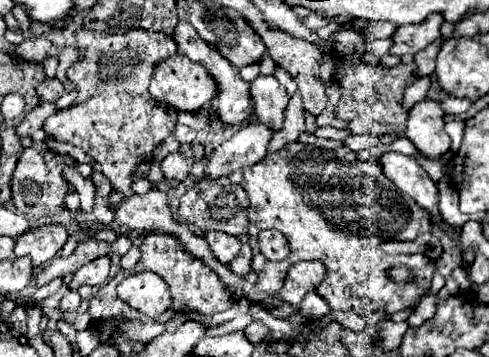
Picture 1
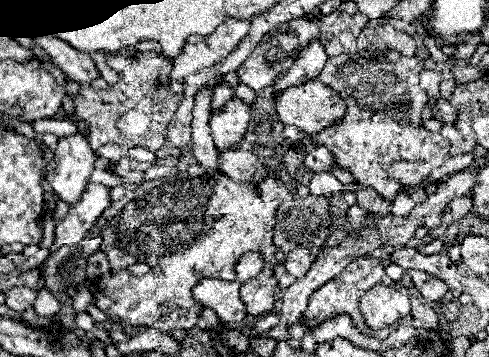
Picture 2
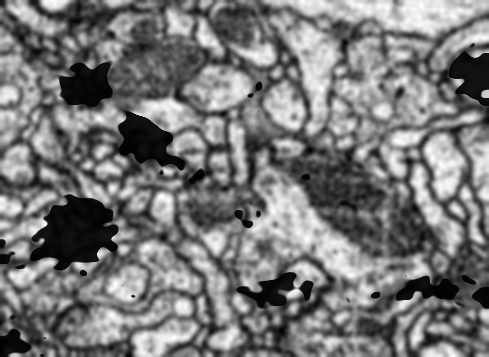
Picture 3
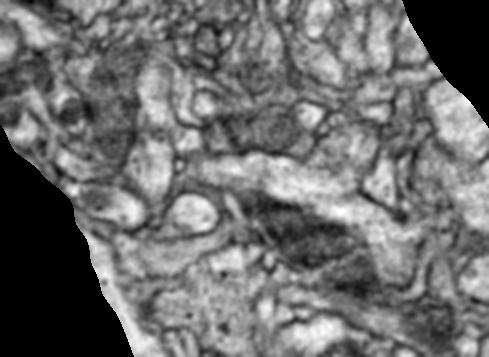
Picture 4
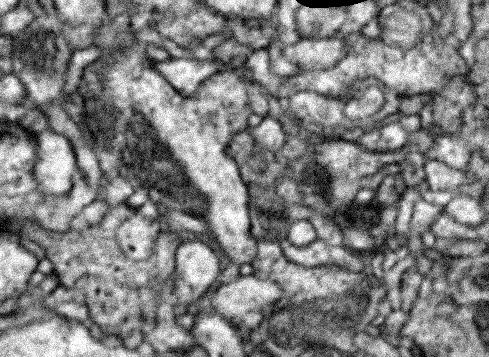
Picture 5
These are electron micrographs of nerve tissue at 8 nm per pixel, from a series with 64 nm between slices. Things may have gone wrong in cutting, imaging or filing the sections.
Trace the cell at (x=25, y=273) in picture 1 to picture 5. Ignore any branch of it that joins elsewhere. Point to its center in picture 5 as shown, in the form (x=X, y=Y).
(x=442, y=148)

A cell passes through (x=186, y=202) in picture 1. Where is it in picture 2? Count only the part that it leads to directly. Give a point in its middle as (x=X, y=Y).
(x=304, y=221)

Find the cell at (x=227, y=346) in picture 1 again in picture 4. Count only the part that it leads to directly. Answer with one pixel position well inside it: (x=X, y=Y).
(x=403, y=103)

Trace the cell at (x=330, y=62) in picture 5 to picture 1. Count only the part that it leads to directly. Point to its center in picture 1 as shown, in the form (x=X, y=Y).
(x=160, y=354)

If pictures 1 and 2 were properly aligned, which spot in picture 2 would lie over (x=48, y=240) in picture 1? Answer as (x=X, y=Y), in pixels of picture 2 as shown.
(x=476, y=256)

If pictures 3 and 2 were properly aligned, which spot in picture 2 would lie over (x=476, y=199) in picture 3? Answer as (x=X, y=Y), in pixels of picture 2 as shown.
(x=39, y=207)

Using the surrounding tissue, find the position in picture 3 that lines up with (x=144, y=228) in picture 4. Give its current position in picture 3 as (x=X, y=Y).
(x=280, y=55)

